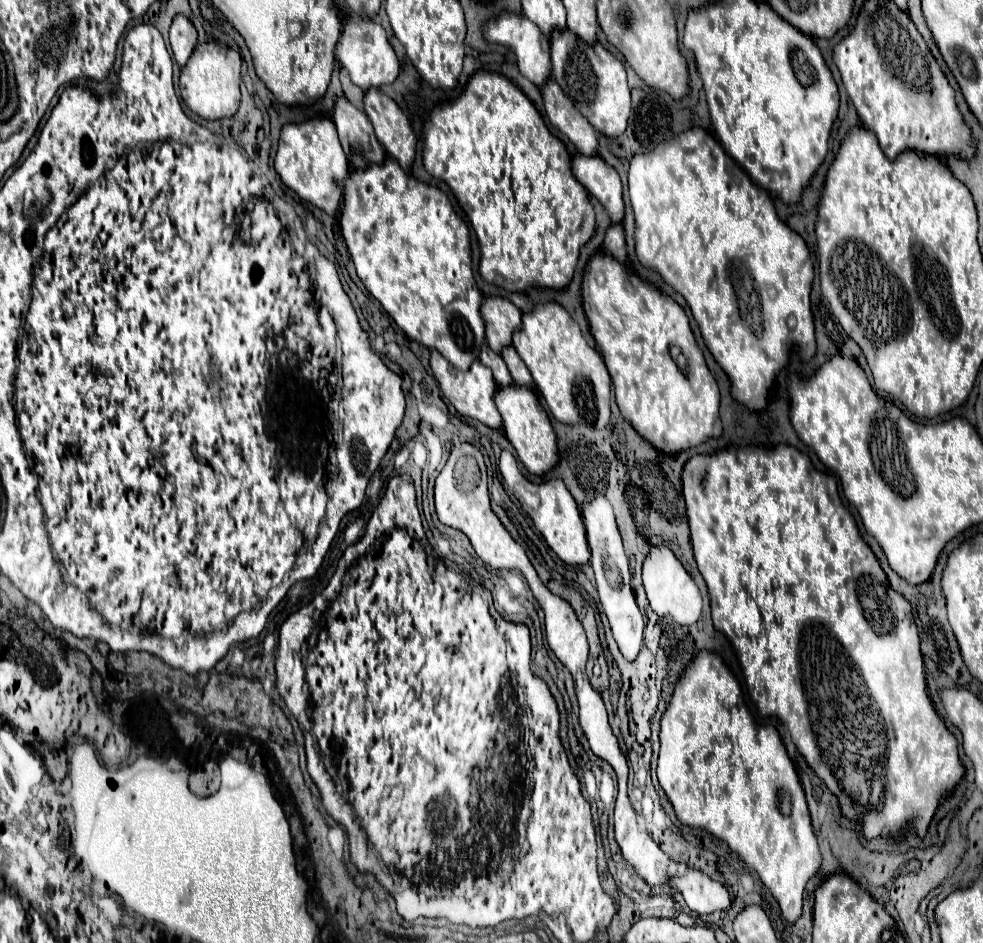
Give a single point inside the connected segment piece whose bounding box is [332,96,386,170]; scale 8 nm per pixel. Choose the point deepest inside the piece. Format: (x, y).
(358, 139)

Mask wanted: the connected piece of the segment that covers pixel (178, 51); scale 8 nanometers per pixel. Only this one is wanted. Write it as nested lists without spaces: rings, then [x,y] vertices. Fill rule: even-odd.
[[[182,14],[174,16],[172,26],[170,26],[170,48],[180,66],[184,66],[188,62],[188,58],[196,46],[196,40],[198,40],[198,32],[196,32],[192,20],[188,20]]]

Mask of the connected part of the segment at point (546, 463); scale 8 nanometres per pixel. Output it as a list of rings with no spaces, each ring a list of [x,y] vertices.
[[[508,386],[508,388],[498,388],[494,394],[494,402],[498,406],[498,412],[502,414],[504,420],[504,434],[510,440],[510,444],[516,448],[516,454],[524,468],[530,474],[544,474],[550,468],[558,464],[558,446],[556,446],[556,434],[550,424],[548,414],[540,406],[536,394],[528,388],[520,386]]]

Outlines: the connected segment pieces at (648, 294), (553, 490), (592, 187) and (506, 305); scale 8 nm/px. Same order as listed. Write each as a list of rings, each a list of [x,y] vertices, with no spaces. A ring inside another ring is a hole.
[[[598,254],[586,268],[582,302],[592,336],[610,372],[620,414],[644,440],[658,452],[676,454],[708,438],[720,438],[718,384],[694,340],[686,312],[670,296],[640,280],[612,256]],[[676,344],[688,358],[686,374],[678,370],[670,356],[670,346]]]
[[[502,450],[500,458],[498,458],[498,472],[502,476],[504,486],[518,498],[518,502],[522,504],[526,514],[532,518],[534,526],[540,530],[544,542],[556,552],[556,556],[570,566],[588,564],[590,562],[590,548],[588,548],[588,542],[584,536],[582,514],[580,514],[576,500],[566,490],[564,482],[562,480],[550,480],[544,484],[532,484],[530,480],[526,480],[522,476],[522,472],[516,466],[514,456],[508,450]]]
[[[582,154],[574,156],[572,172],[576,180],[594,198],[600,200],[600,204],[610,216],[610,222],[620,224],[624,220],[624,200],[618,172],[612,166],[608,166],[600,156],[582,156]]]
[[[488,296],[482,304],[482,318],[486,324],[486,342],[494,352],[512,344],[512,334],[520,330],[522,312],[502,296]]]

